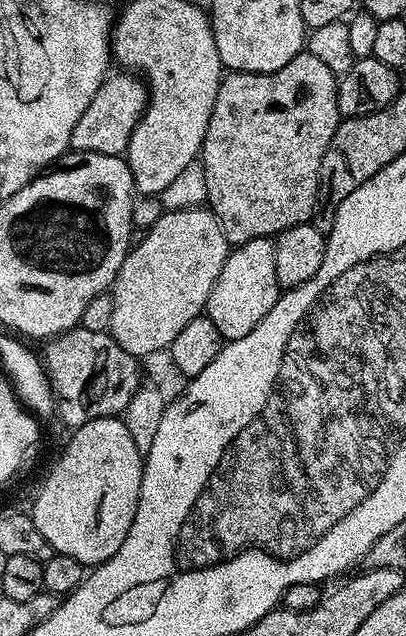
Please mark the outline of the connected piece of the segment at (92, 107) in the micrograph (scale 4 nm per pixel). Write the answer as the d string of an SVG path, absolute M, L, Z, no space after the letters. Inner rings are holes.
M119 71L116 74L116 77L115 74L108 76L97 95L93 95L93 103L85 107L85 115L77 119L70 143L70 148L76 149L76 154L100 153L114 157L126 154L129 139L147 111L147 86L130 72Z

